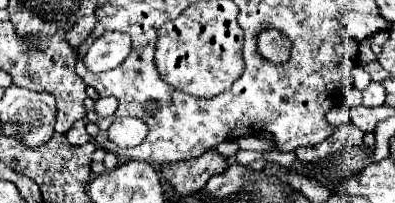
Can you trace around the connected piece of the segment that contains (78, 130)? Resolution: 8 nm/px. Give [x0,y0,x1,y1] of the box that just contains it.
[65,121,91,145]

